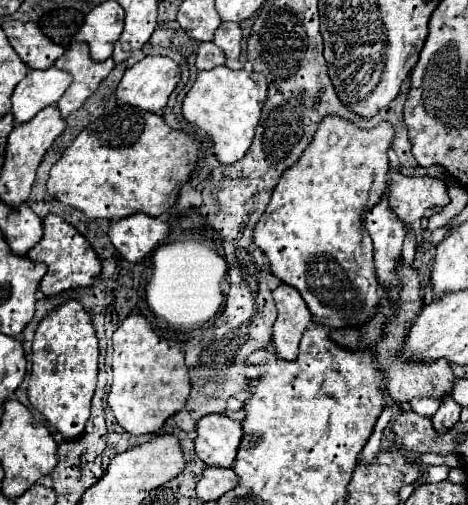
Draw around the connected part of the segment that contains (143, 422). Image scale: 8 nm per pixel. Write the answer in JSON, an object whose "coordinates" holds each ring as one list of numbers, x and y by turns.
{"coordinates":[[129,314,113,332,113,384,109,406,119,426,139,436,157,432,165,420,183,410,189,396,189,374,183,362,183,350,177,340,159,336,143,314]]}

